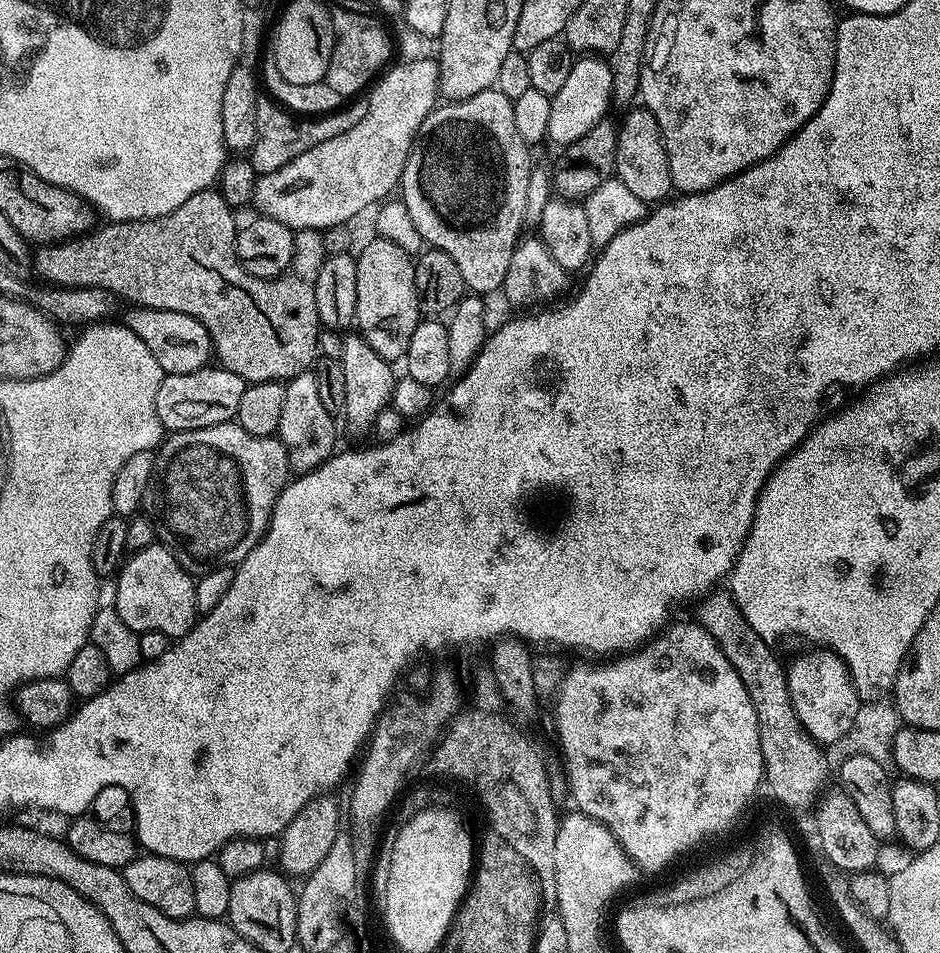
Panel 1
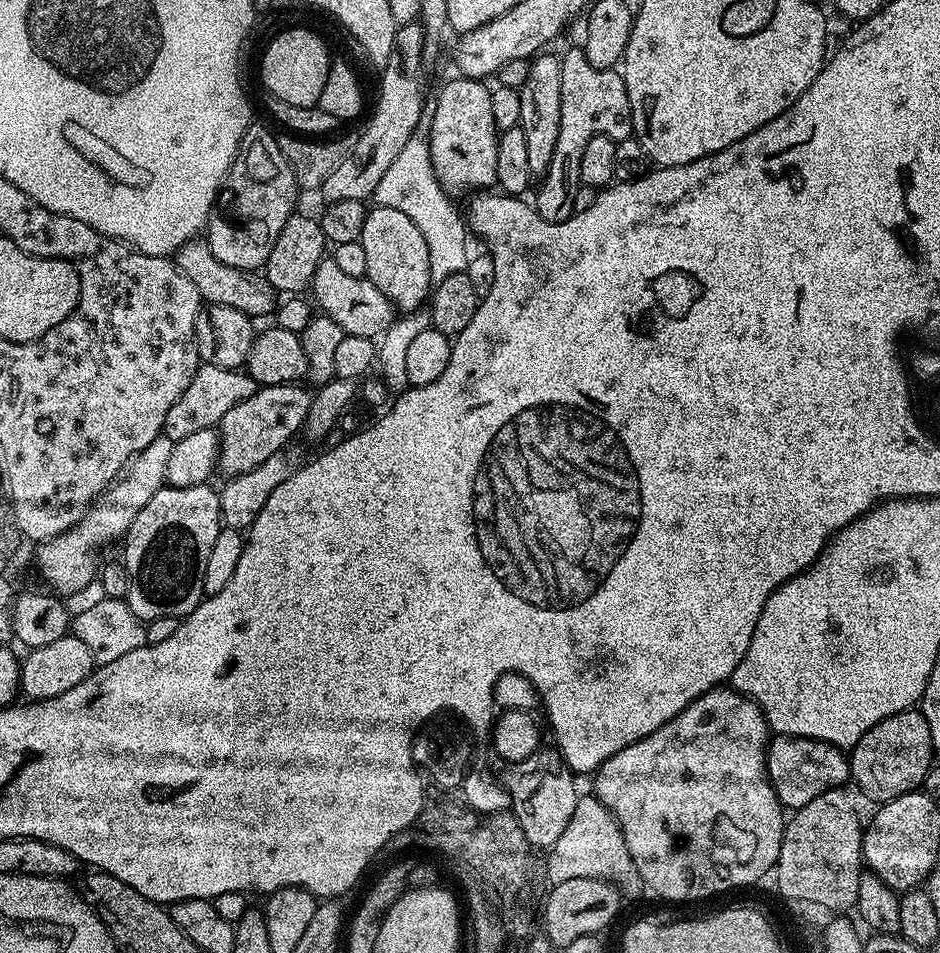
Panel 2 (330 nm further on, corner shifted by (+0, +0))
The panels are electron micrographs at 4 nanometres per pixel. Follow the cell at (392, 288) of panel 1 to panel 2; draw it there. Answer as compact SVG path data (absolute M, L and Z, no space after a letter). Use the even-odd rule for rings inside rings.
M373 207L362 226L359 238L366 254L366 279L374 282L378 290L387 298L393 309L400 314L411 314L423 309L434 287L430 274L430 250L426 238L418 231L418 226L402 214L402 210Z

